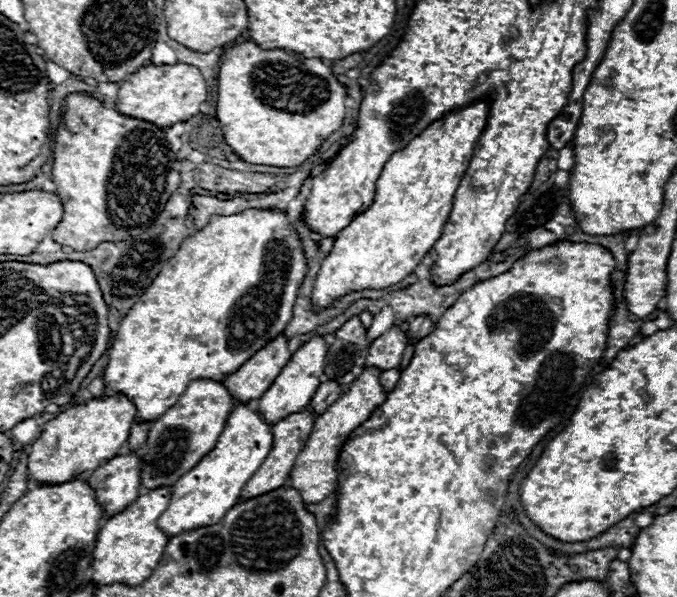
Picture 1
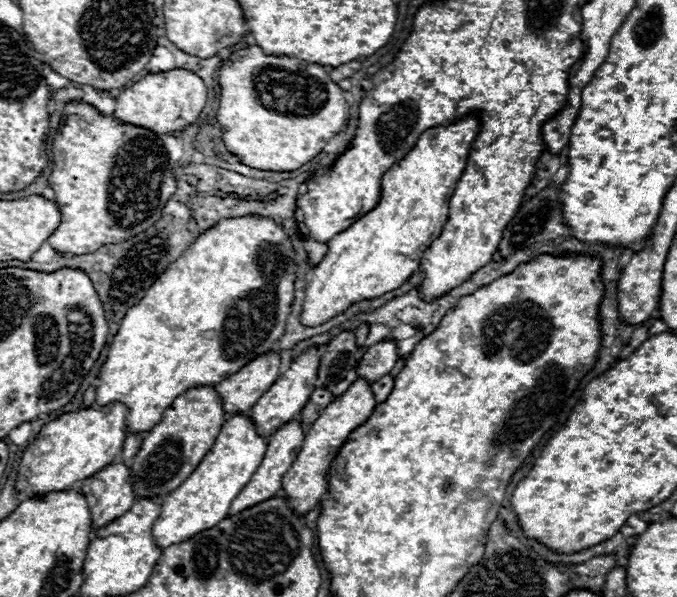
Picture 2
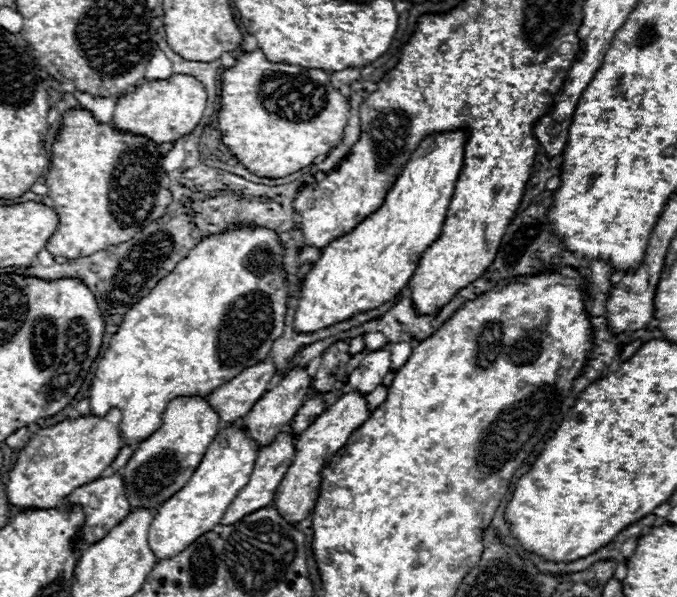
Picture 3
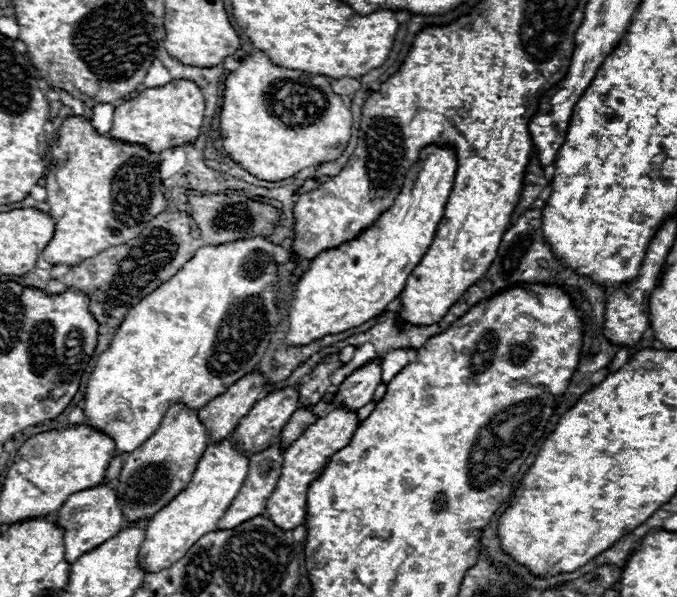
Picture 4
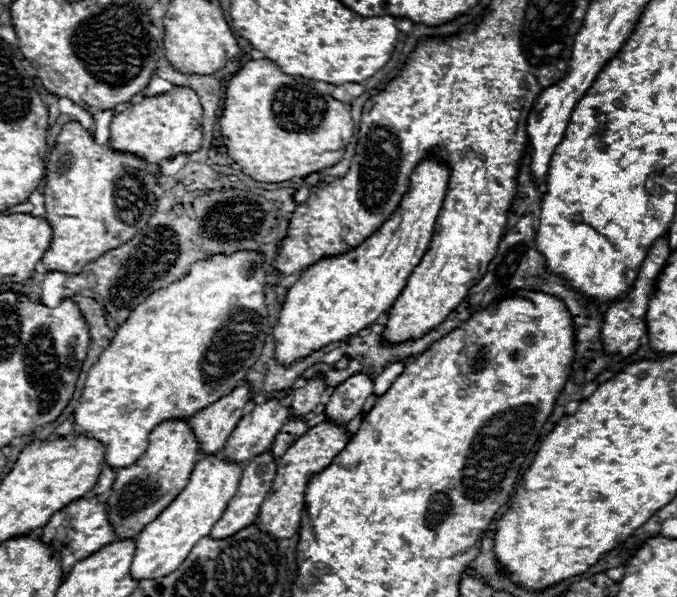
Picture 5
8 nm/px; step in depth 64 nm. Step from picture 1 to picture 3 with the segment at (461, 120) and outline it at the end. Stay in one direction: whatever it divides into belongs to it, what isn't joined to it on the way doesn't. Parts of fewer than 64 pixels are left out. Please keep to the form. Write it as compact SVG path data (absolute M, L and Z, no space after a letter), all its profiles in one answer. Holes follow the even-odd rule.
M462 130L424 138L390 188L382 208L350 234L322 248L320 258L310 268L300 288L294 314L296 332L316 332L394 300L414 274L422 252L440 234L456 178L462 170L464 142L466 132Z

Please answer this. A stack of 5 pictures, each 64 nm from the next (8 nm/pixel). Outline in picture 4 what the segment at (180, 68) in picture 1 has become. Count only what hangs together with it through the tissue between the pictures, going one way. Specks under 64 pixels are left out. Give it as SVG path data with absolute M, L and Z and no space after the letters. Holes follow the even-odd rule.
M174 80L162 88L146 88L138 98L126 100L116 106L114 124L110 136L120 142L146 146L150 152L158 154L168 148L192 144L200 136L200 126L204 120L204 96L194 82Z

